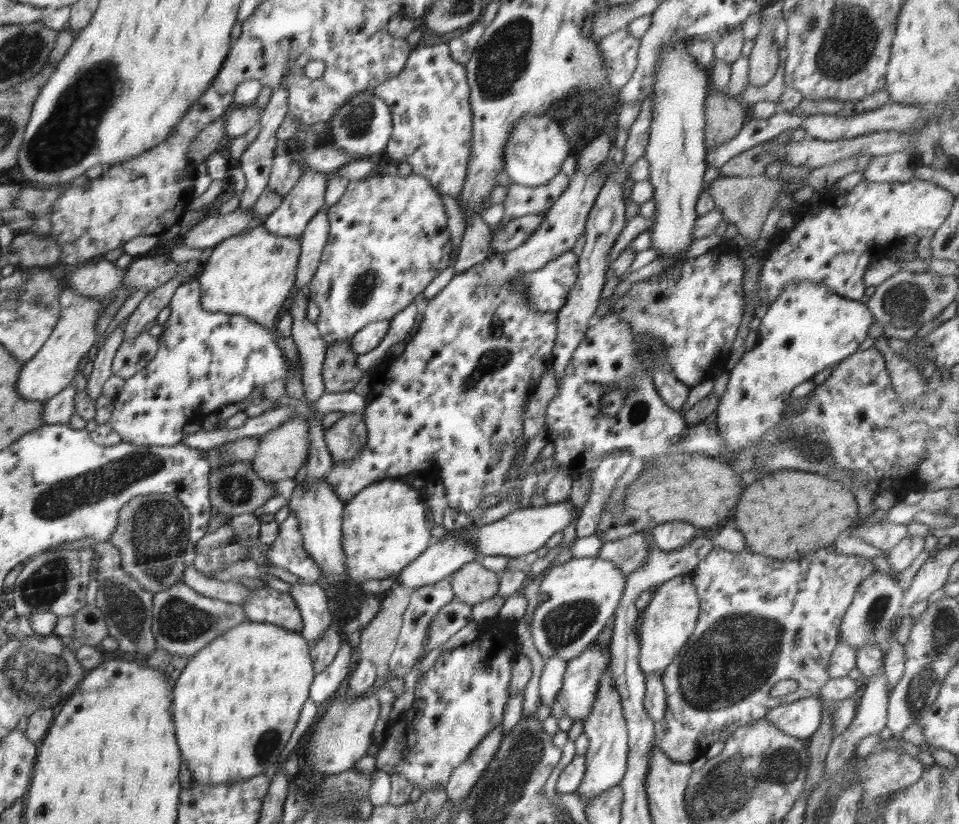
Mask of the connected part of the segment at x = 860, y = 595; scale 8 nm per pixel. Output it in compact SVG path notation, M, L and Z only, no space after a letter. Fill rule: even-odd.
M877 569L874 573L870 573L870 576L860 583L853 602L841 620L838 640L844 639L856 650L860 649L864 643L876 643L882 648L882 644L888 637L888 627L902 603L903 592L904 590L898 586L898 581L890 575Z

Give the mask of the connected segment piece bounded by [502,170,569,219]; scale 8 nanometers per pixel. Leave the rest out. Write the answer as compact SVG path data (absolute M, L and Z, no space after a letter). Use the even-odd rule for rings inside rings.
M560 170L554 178L540 186L513 183L508 186L504 206L504 218L514 219L532 213L545 213L569 185L568 176Z

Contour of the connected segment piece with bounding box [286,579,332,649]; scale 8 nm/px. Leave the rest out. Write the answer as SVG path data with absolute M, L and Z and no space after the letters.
M302 580L291 585L286 594L296 599L298 610L301 612L303 627L299 633L306 638L309 645L314 646L332 624L332 614L328 607L328 598L321 583Z

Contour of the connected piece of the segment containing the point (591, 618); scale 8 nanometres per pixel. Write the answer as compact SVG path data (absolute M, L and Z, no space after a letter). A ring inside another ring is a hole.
M597 556L571 558L568 560L568 562L552 567L552 569L545 574L542 582L540 582L539 593L542 601L538 604L538 606L536 606L535 613L532 616L532 624L530 625L532 640L534 642L534 646L536 646L536 650L538 650L538 654L541 654L544 660L552 658L552 656L559 656L566 662L572 660L572 658L576 656L580 656L580 654L582 654L582 652L584 652L584 650L586 650L590 644L593 644L596 641L598 634L600 634L600 632L606 627L606 621L608 621L608 619L616 612L616 607L618 607L617 605L619 604L619 601L624 593L625 584L626 577L624 574L622 574L622 572L620 572L620 570L618 570L618 567L613 562L610 562L609 560L602 560Z

